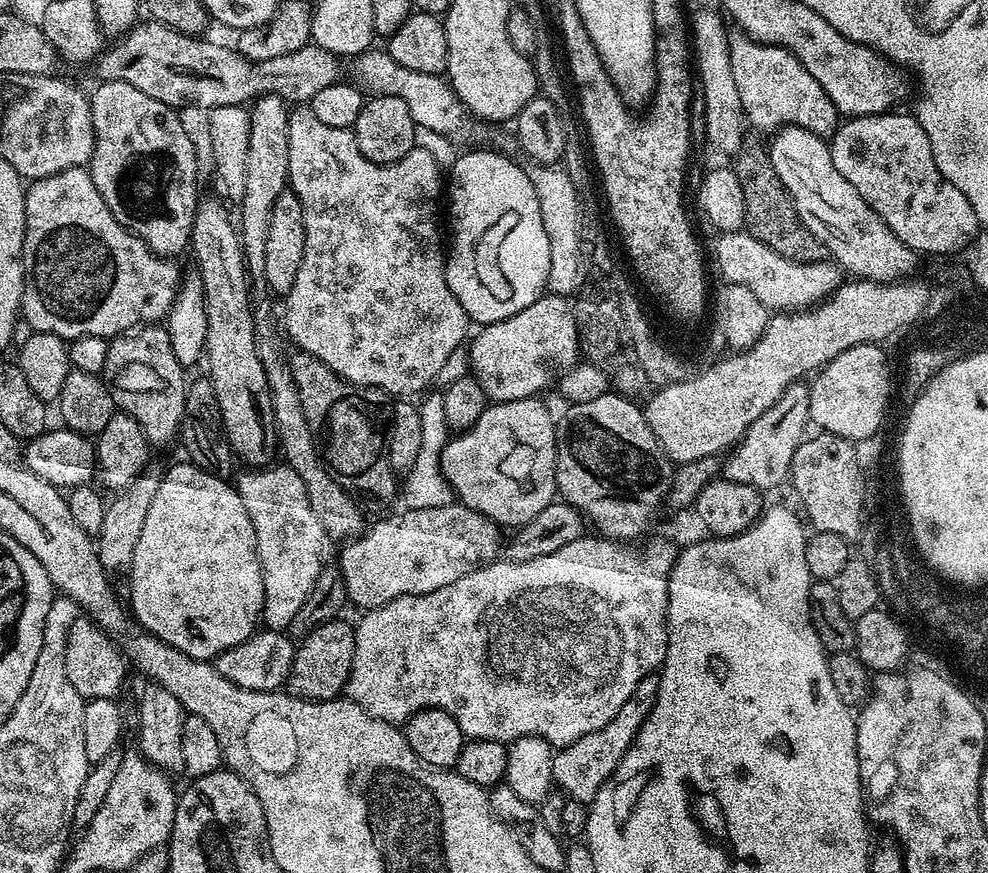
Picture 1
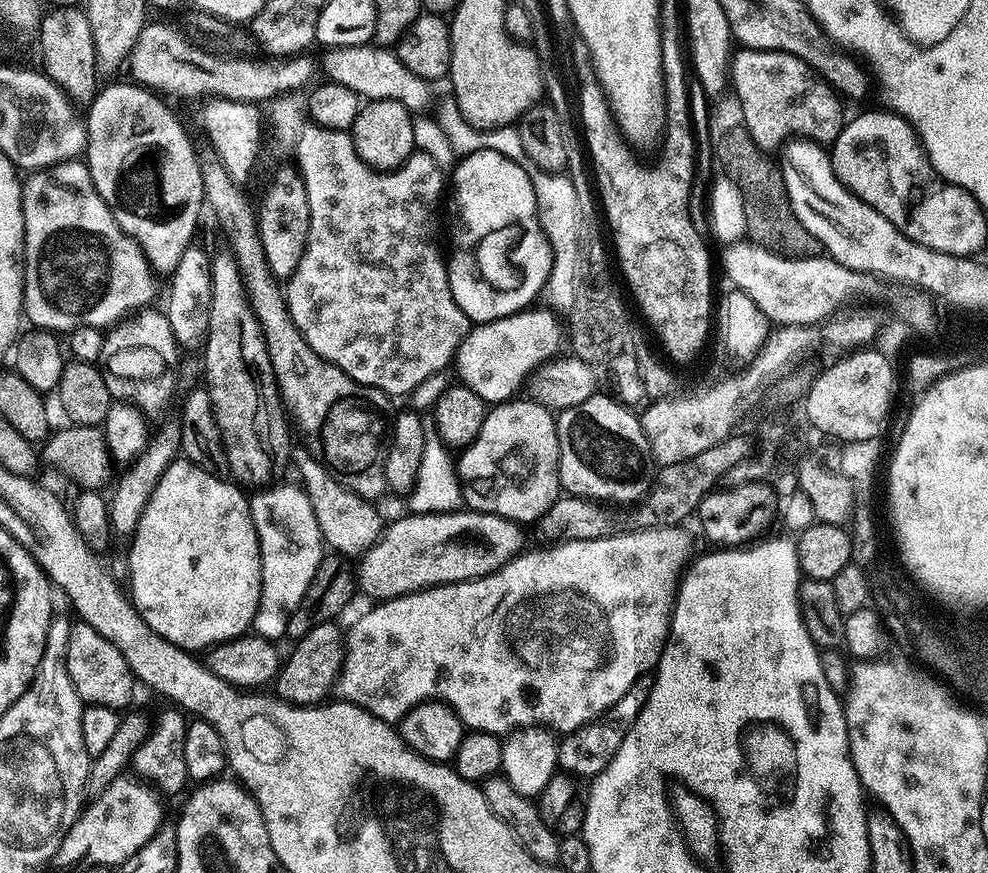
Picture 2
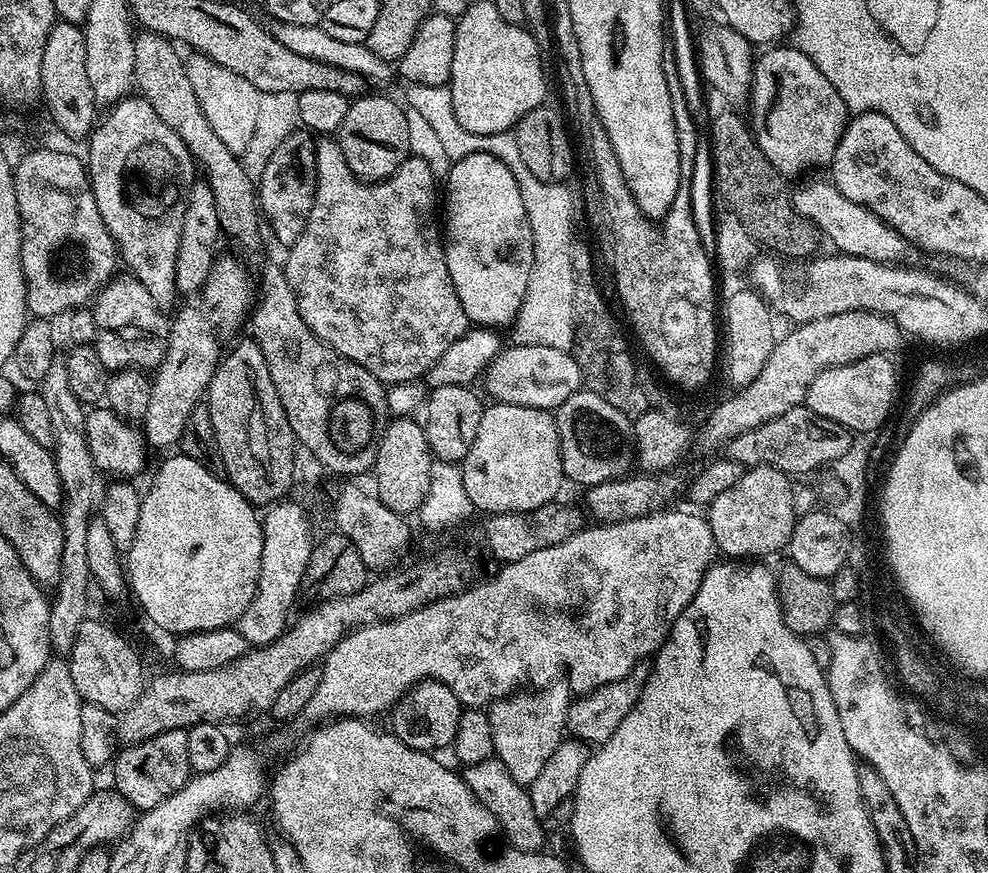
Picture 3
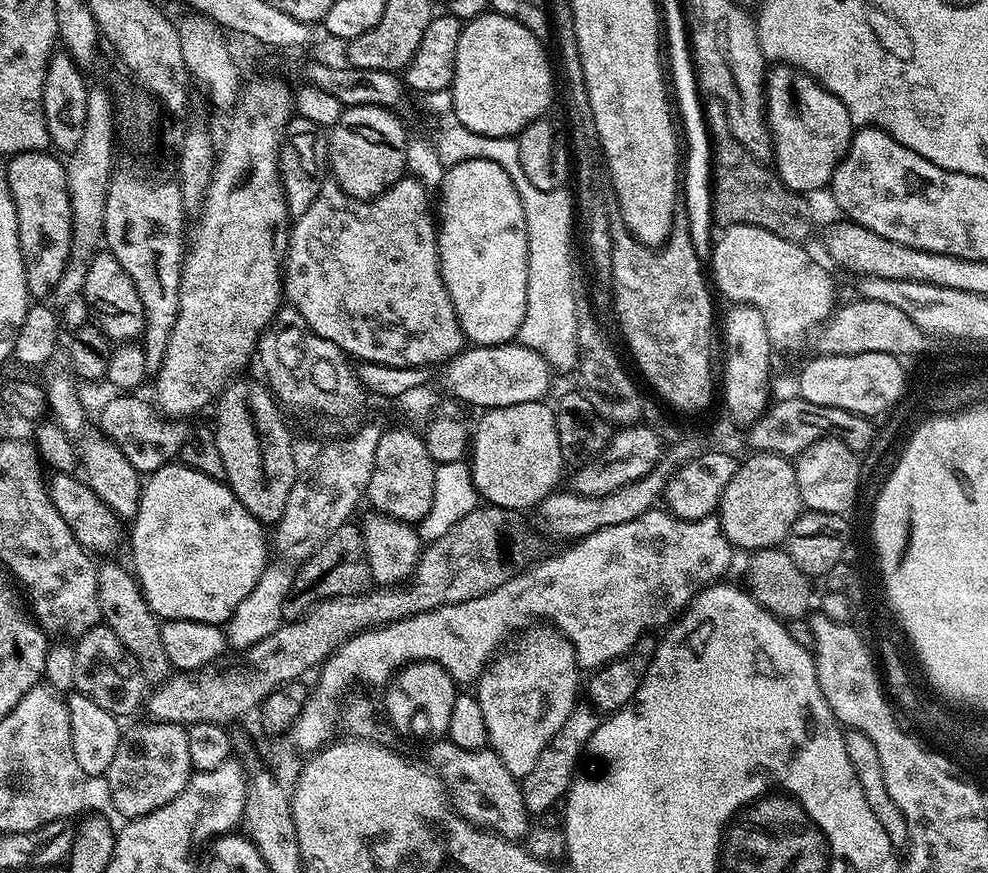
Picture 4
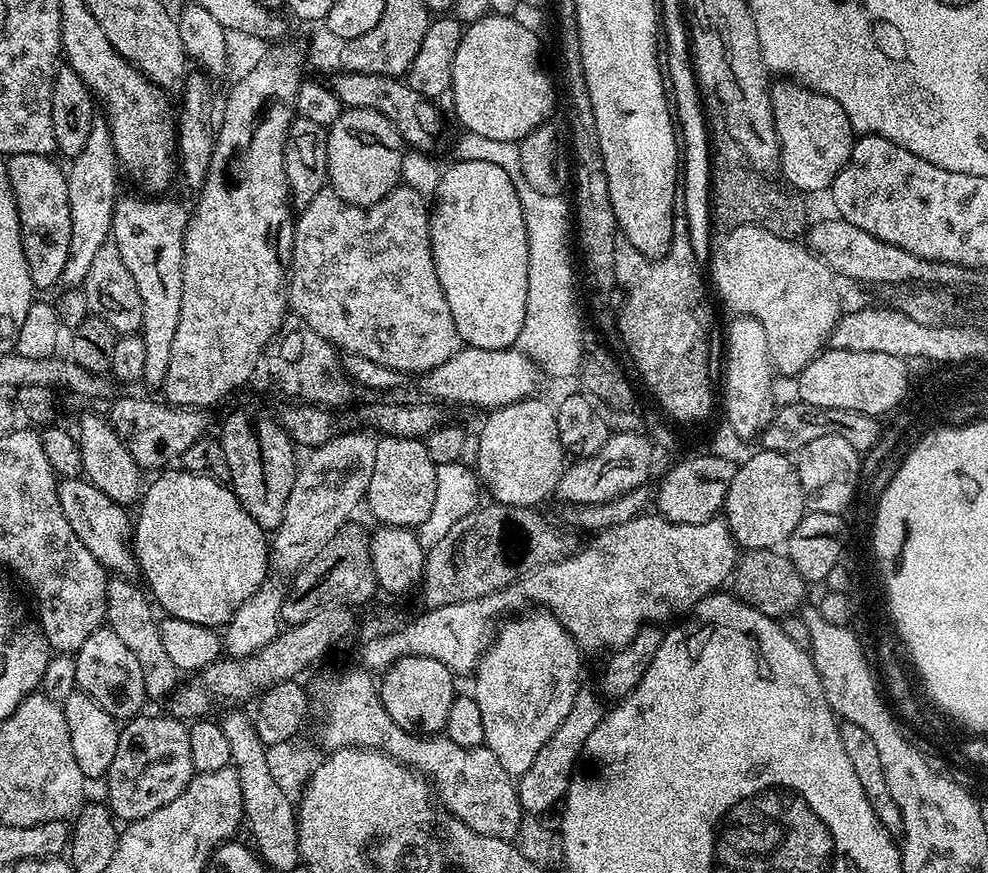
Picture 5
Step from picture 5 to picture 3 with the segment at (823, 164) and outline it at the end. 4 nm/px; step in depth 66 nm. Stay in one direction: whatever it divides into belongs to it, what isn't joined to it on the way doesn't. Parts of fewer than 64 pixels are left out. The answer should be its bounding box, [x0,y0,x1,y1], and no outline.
[750,46,850,178]

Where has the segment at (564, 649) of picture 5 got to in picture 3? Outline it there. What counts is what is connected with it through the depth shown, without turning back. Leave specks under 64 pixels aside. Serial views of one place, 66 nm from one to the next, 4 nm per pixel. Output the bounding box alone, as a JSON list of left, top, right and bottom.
[491,682,570,784]

